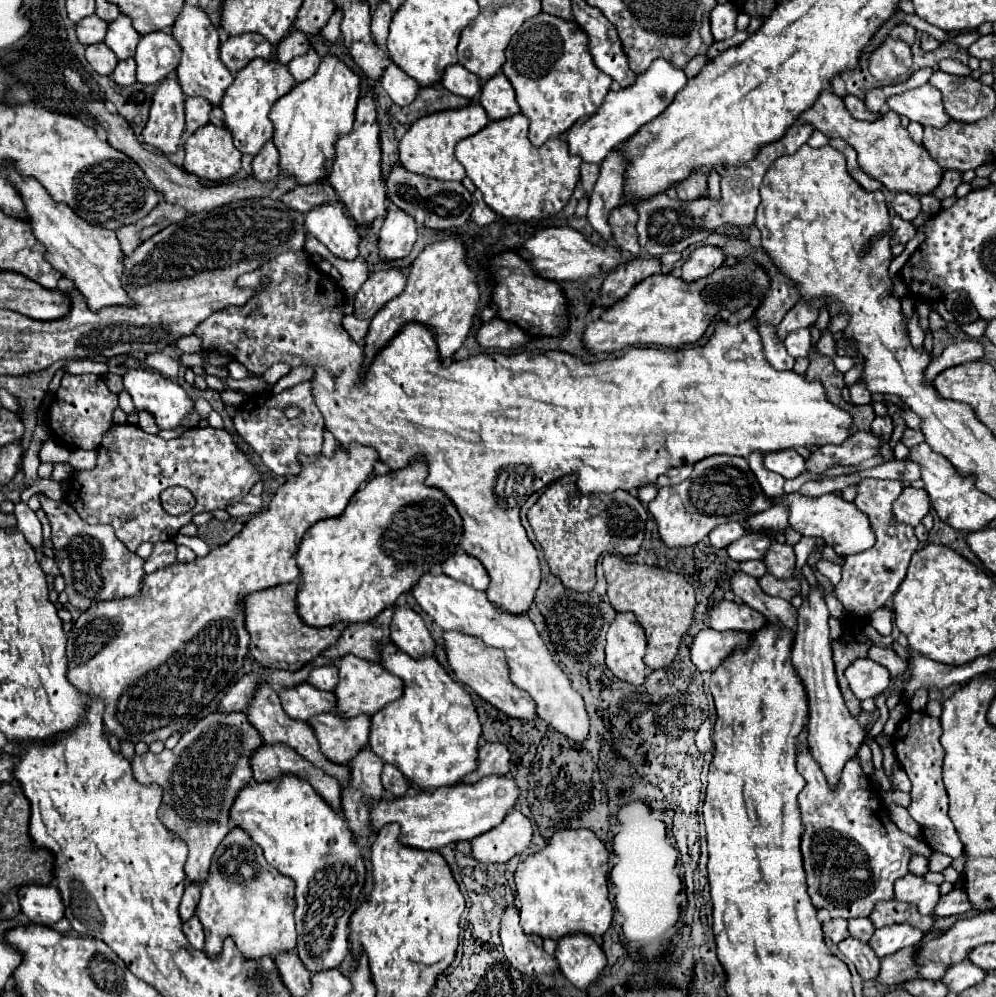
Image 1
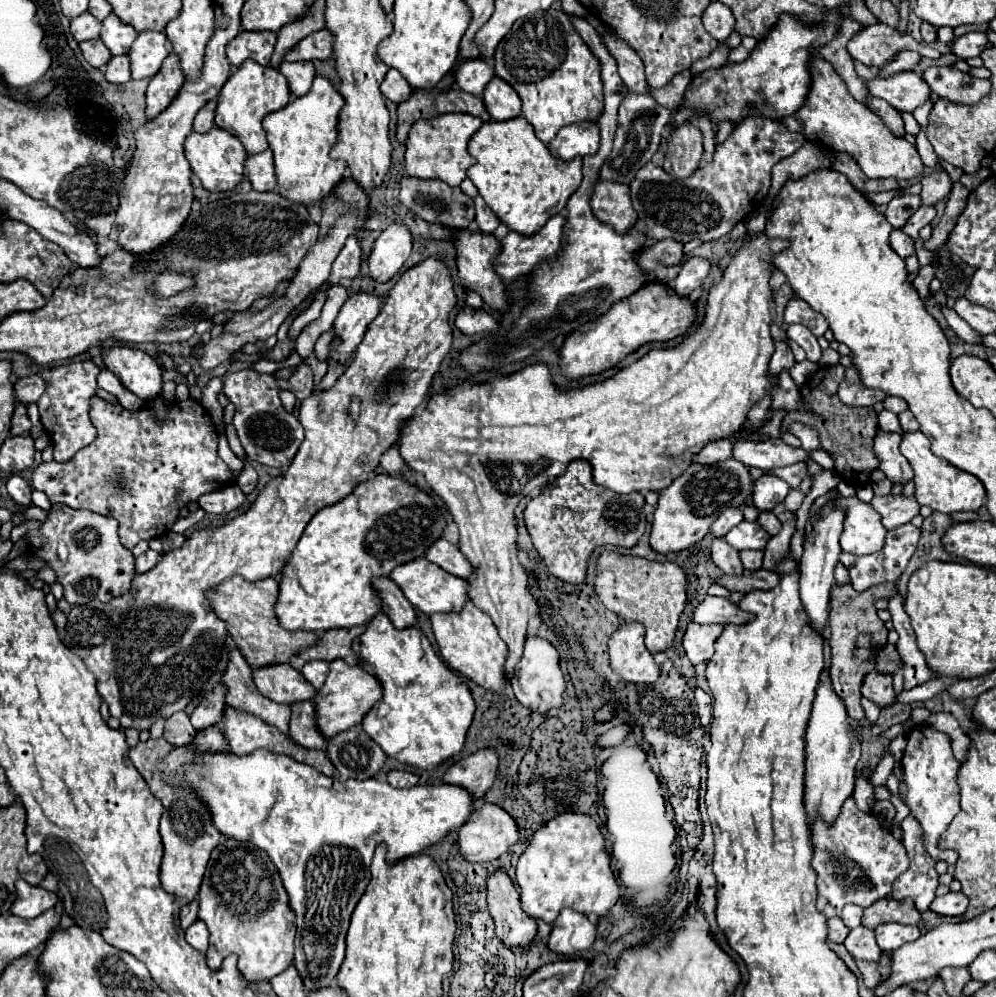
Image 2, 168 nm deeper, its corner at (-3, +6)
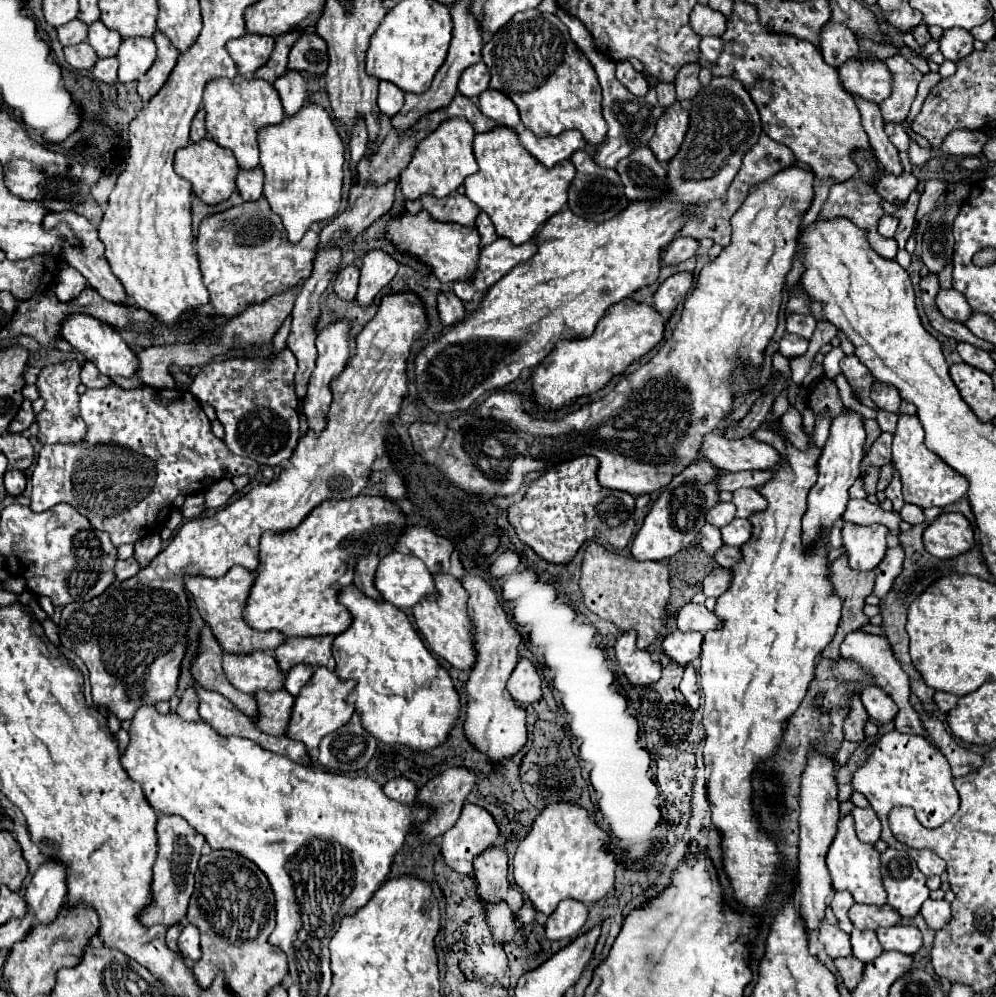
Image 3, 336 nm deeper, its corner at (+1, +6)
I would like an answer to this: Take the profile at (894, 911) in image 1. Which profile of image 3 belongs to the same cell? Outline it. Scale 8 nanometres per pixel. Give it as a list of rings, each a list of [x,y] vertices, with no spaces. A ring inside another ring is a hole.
[[[853,904],[849,908],[849,920],[859,930],[877,930],[881,926],[895,926],[901,922],[901,916],[891,906],[865,906]]]

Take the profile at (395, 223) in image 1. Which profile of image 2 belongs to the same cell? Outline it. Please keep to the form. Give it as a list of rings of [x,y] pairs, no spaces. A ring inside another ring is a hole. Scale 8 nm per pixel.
[[[393,222],[375,240],[373,252],[367,260],[369,274],[379,282],[387,282],[391,276],[397,274],[397,270],[409,258],[411,246],[413,246],[413,236],[407,224]]]

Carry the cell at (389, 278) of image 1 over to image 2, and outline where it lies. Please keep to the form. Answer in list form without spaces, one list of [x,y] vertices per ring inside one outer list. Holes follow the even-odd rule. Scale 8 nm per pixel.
[[[357,292],[343,304],[343,308],[335,320],[335,332],[337,332],[337,336],[343,338],[343,344],[333,348],[329,352],[329,358],[339,360],[339,362],[347,362],[351,358],[355,348],[363,340],[367,326],[381,312],[383,302],[385,302],[383,296]]]

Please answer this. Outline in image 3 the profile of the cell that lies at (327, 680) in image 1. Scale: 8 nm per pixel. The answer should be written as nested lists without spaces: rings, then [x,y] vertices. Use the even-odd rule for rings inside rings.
[[[297,664],[297,666],[293,666],[287,674],[285,674],[285,690],[291,694],[291,696],[295,696],[299,690],[301,690],[301,686],[305,686],[305,682],[309,680],[313,676],[313,668],[311,666],[307,666],[307,664]]]

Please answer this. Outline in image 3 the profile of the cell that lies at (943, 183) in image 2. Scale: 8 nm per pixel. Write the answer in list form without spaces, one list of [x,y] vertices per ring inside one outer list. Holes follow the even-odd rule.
[[[913,192],[909,196],[909,200],[895,210],[895,218],[899,220],[899,226],[897,226],[897,234],[895,234],[895,240],[899,244],[899,248],[905,248],[905,242],[909,240],[911,232],[913,232],[913,226],[915,226],[915,212],[917,212],[917,204],[919,204],[919,194]]]

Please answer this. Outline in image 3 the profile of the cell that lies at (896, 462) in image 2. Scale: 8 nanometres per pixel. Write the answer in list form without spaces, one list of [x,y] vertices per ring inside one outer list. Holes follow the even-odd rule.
[[[895,474],[893,482],[889,484],[889,488],[885,490],[885,496],[893,502],[893,512],[899,512],[903,508],[903,494],[901,494],[901,482],[899,482],[899,476]]]

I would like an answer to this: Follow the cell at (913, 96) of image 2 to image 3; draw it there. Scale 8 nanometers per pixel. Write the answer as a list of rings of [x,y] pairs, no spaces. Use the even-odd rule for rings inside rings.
[[[849,58],[837,68],[843,88],[869,102],[883,102],[891,94],[891,72],[877,58]]]

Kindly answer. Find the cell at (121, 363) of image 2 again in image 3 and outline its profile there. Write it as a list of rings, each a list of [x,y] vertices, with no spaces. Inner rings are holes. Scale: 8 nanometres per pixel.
[[[69,314],[63,324],[61,324],[61,338],[67,340],[73,348],[77,348],[89,362],[93,362],[99,372],[107,374],[107,376],[115,376],[115,374],[121,374],[121,376],[133,376],[137,374],[137,368],[139,368],[139,362],[135,358],[135,354],[129,350],[129,346],[125,344],[125,340],[109,326],[109,324],[101,324],[97,318],[89,316],[89,314]]]

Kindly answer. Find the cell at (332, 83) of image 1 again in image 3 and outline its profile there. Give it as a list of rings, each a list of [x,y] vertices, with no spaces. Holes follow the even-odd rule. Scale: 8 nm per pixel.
[[[287,72],[273,86],[279,92],[285,116],[291,118],[285,118],[277,126],[265,126],[259,130],[257,142],[261,170],[265,172],[263,196],[271,210],[281,218],[287,230],[287,240],[299,242],[313,222],[329,220],[339,212],[345,146],[331,114],[319,104],[307,102],[307,86],[297,72]]]

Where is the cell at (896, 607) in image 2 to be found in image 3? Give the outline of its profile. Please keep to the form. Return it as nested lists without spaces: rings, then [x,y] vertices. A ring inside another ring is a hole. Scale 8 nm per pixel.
[[[901,544],[887,550],[887,556],[883,558],[883,562],[877,568],[877,580],[875,580],[875,590],[873,590],[879,598],[883,598],[891,590],[893,580],[901,572],[903,558],[905,558],[905,552],[903,552]]]

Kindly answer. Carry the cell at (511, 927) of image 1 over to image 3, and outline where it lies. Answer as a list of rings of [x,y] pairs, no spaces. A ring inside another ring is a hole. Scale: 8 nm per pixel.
[[[491,846],[491,850],[483,850],[475,858],[475,878],[477,878],[479,894],[485,900],[489,900],[489,902],[505,900],[505,902],[509,902],[511,910],[517,912],[523,904],[523,898],[509,884],[507,862],[509,862],[507,850],[499,848],[499,846]]]

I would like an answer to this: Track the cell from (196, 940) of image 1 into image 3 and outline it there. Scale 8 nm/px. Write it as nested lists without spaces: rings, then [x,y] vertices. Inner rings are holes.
[[[187,924],[179,936],[179,950],[183,956],[187,956],[189,960],[199,960],[201,958],[201,948],[199,948],[199,932],[197,926]]]

